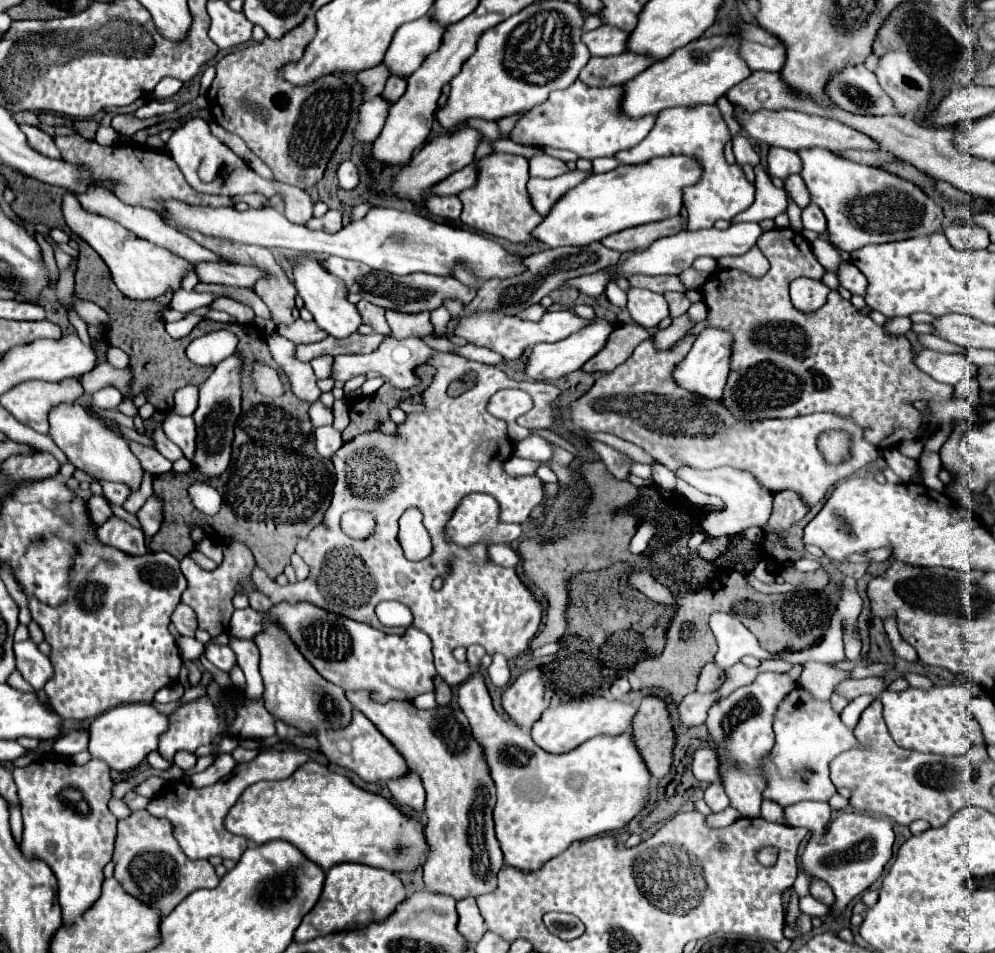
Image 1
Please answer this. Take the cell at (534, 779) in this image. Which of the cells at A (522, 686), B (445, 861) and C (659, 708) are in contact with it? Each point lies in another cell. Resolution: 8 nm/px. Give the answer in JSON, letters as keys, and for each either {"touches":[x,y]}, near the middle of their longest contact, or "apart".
{"A":{"touches":[516,723]},"B":{"touches":[491,779]},"C":{"touches":[641,756]}}

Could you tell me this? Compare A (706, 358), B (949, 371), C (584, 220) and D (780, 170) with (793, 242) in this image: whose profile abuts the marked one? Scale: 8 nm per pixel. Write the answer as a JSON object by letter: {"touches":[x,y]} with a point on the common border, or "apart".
{"A":{"touches":[731,354]},"B":{"touches":[927,373]},"C":"apart","D":"apart"}

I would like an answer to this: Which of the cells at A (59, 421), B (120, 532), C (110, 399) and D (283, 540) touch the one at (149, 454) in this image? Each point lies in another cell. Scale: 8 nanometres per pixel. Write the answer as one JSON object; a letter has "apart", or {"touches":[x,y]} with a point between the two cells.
{"A":{"touches":[135,455]},"B":"apart","C":"apart","D":{"touches":[163,473]}}

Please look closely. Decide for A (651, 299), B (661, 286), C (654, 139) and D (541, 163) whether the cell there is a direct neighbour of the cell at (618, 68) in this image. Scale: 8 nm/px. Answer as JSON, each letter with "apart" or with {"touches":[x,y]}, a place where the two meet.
{"A":"apart","B":"apart","C":"apart","D":"apart"}

